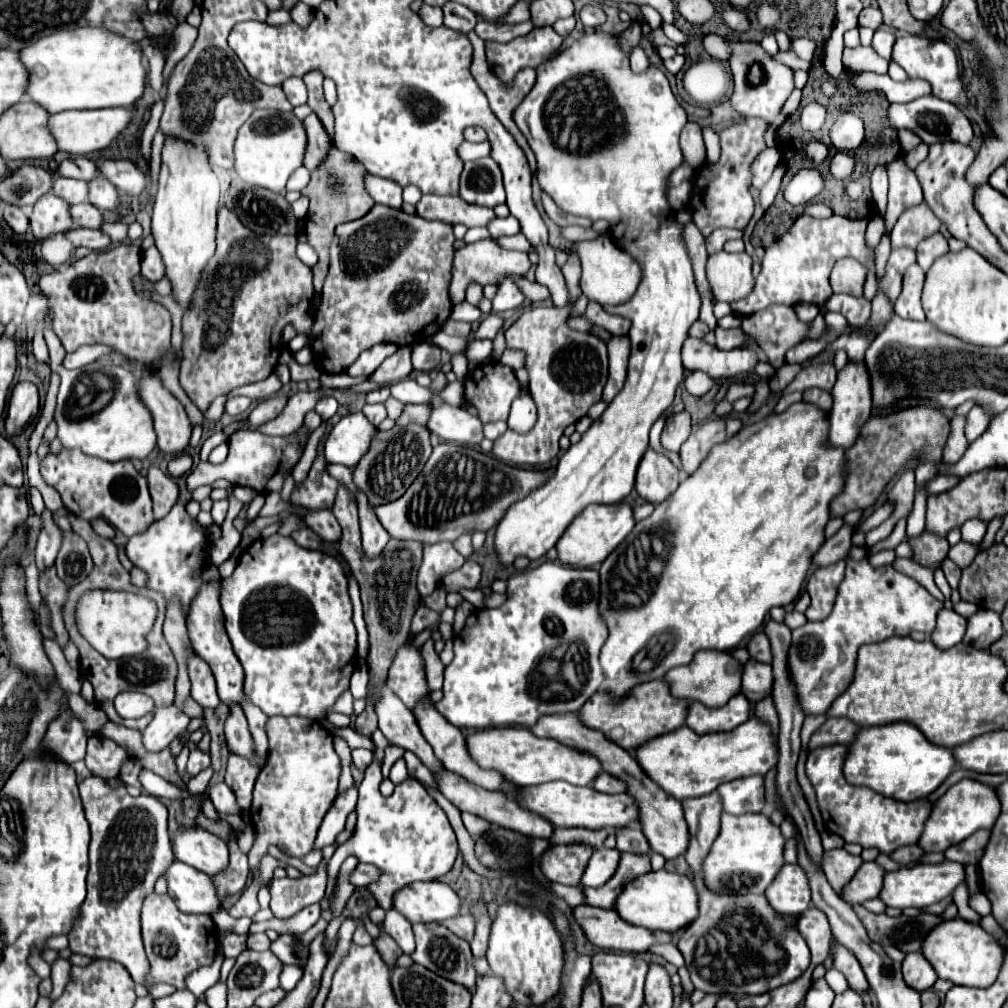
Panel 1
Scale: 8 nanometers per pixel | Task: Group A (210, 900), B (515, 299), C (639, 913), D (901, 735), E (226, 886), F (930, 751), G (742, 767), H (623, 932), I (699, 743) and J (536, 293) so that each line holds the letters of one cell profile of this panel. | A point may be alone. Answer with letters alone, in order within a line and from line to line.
A
B
C
D F
E
G I
H
J

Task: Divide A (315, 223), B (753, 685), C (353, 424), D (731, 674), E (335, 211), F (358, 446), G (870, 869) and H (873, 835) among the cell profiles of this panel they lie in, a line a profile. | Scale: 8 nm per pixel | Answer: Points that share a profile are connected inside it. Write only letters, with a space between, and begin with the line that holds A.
A E
B
C F
D
G
H

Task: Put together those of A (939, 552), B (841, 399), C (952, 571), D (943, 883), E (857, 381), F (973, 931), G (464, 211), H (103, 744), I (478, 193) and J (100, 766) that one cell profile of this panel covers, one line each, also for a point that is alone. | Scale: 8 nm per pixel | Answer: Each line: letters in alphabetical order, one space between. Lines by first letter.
A
B E
C
D
F
G
H J
I

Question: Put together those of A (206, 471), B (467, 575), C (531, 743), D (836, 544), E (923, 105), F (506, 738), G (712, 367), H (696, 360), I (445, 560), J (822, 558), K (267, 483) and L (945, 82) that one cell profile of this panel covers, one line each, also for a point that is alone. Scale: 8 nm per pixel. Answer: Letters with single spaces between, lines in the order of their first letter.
A K
B
C F
D J
E
G H
I
L

